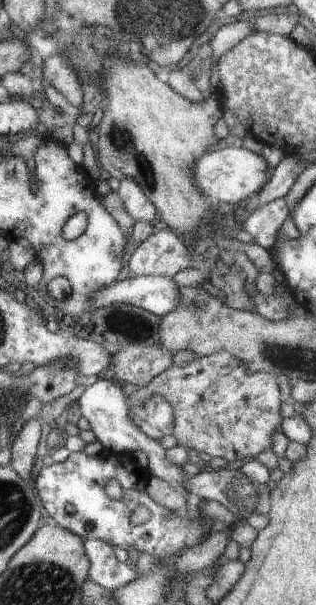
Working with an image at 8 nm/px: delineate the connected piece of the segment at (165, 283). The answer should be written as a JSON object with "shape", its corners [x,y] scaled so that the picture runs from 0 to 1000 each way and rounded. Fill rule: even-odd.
{"shape":[[[519,455],[405,458],[291,484],[285,494],[297,494],[291,507],[405,501],[516,524],[570,504],[570,473]]]}

